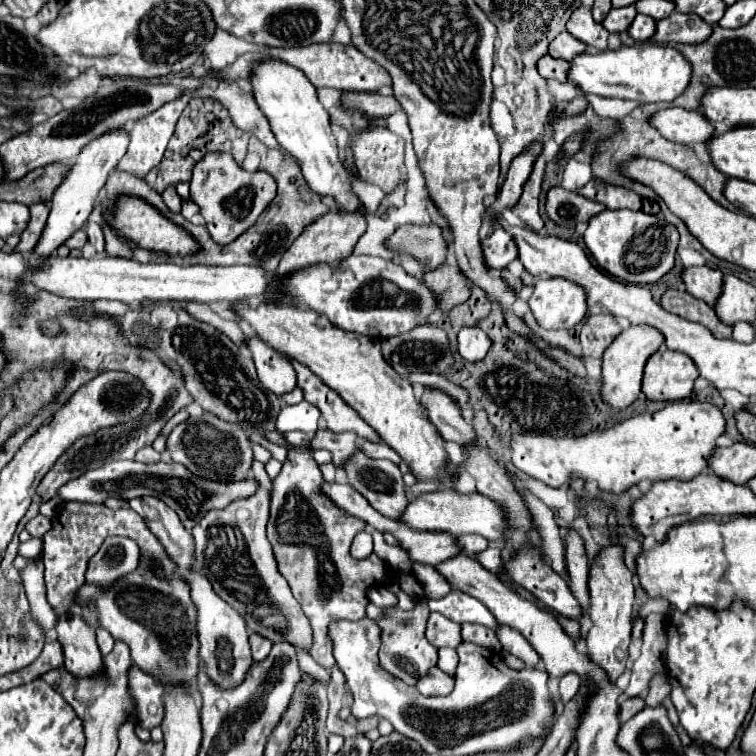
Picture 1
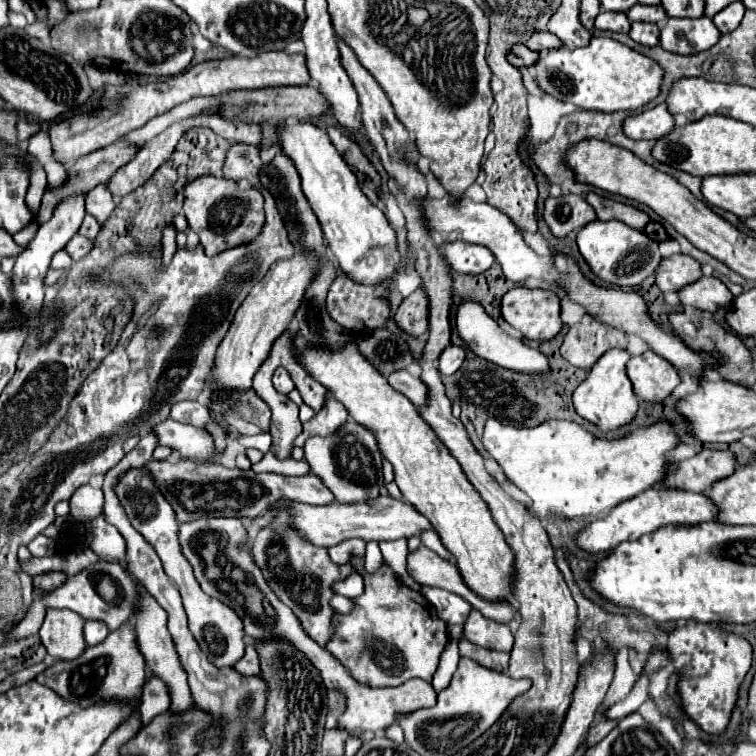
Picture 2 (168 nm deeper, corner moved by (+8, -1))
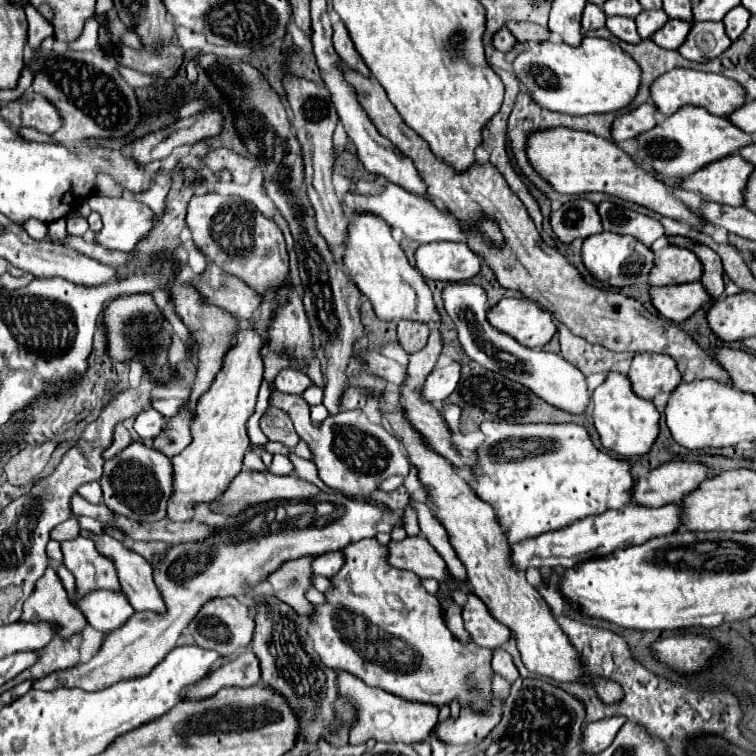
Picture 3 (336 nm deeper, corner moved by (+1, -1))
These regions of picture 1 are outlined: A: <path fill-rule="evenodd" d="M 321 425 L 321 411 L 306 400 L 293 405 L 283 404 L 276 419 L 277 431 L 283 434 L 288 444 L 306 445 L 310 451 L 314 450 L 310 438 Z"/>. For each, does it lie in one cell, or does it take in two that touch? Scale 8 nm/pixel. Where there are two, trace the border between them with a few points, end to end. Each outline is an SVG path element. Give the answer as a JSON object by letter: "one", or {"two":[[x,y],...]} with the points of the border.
{"A":{"two":[[281,433],[285,430],[299,430],[310,437]]}}

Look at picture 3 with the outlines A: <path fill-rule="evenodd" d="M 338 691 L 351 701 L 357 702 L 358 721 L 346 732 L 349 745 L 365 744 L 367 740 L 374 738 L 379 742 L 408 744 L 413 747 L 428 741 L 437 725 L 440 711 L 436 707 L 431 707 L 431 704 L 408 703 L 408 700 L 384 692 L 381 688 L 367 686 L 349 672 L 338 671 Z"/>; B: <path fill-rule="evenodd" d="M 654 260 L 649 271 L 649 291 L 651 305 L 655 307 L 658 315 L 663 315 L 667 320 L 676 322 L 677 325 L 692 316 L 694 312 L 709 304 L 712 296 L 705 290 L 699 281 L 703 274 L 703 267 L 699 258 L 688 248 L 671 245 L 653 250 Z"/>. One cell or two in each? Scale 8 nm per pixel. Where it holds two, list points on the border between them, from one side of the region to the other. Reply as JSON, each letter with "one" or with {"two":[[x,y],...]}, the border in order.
{"A":"one","B":{"two":[[698,281],[674,284],[650,286]]}}

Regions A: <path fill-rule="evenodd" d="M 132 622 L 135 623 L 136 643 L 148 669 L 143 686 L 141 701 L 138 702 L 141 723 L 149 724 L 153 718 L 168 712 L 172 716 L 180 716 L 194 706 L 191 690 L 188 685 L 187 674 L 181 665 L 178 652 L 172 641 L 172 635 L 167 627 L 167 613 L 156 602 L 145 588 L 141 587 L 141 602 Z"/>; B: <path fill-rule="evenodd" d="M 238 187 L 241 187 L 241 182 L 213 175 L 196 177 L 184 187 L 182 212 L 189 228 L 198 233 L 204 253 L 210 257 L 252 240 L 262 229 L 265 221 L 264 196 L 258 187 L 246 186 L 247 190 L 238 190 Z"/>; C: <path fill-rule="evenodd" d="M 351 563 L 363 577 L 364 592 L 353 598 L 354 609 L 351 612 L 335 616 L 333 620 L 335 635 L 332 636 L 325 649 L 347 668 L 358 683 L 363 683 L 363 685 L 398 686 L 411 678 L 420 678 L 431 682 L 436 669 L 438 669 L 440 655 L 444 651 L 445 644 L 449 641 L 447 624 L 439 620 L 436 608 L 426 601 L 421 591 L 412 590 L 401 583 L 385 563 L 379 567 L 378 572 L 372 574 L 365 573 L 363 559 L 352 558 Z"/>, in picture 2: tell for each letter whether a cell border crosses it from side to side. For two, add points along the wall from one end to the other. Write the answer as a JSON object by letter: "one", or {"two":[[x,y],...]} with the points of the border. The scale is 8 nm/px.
{"A":{"two":[[150,673],[152,672],[165,683],[169,696],[167,711]]},"B":"one","C":"one"}

